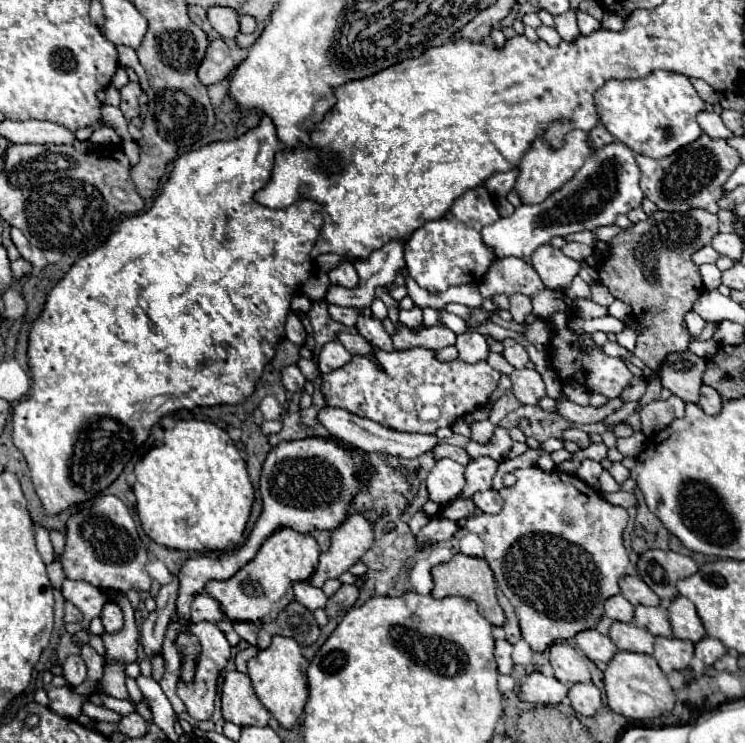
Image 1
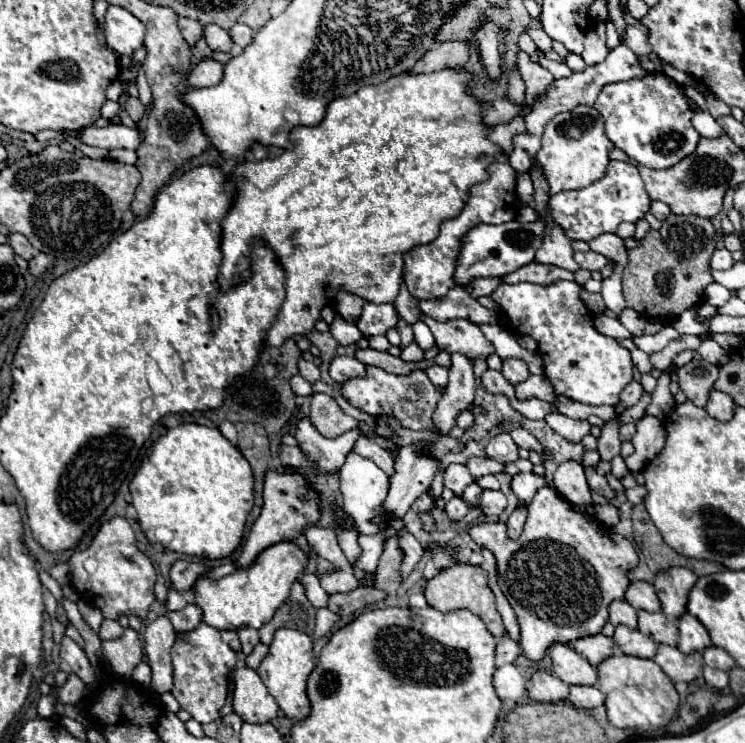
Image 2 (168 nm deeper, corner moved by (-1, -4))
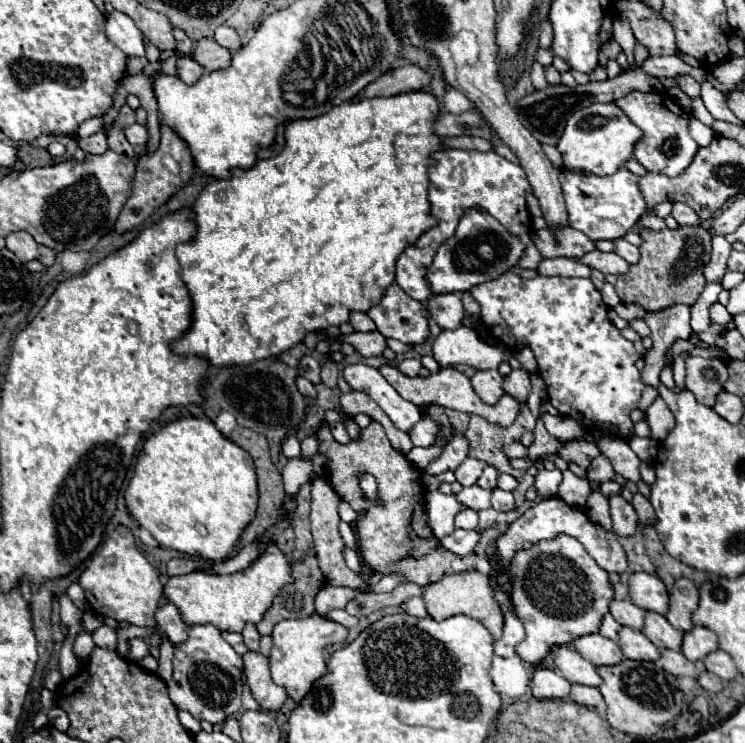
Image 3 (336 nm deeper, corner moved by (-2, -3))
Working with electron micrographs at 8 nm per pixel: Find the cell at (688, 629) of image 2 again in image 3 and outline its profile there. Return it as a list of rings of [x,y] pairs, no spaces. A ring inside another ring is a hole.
[[[693,627],[683,635],[683,655],[691,661],[705,659],[711,651],[717,651],[717,635],[705,627]]]

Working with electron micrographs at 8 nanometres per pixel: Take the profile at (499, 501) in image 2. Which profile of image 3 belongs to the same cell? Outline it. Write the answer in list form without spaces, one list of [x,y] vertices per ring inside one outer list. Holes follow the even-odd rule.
[[[493,489],[493,509],[495,511],[511,511],[515,507],[515,499],[513,499],[513,493],[509,491],[503,491],[503,489]]]

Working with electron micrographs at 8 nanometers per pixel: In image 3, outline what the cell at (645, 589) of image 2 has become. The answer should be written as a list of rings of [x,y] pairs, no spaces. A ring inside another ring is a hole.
[[[633,573],[629,577],[629,597],[641,609],[661,615],[669,611],[669,593],[665,583],[657,575]]]

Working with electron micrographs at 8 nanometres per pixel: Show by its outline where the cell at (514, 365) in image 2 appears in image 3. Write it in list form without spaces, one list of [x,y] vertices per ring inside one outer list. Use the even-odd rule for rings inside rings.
[[[523,369],[511,371],[511,375],[507,375],[503,379],[503,391],[507,395],[511,395],[517,403],[525,403],[531,391],[531,383],[529,383],[529,375]]]

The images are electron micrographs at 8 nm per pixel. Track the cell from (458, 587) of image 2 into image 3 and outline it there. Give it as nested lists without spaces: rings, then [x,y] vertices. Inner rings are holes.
[[[465,571],[465,573],[445,575],[441,581],[431,583],[423,589],[423,601],[425,601],[425,607],[427,607],[429,615],[435,621],[443,621],[443,619],[453,617],[453,615],[467,615],[467,617],[477,619],[479,623],[483,623],[489,629],[489,633],[493,635],[493,639],[501,637],[503,611],[493,599],[489,577],[479,573],[479,571]]]

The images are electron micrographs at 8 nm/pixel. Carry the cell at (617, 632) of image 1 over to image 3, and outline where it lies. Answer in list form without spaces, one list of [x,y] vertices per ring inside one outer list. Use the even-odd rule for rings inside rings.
[[[629,627],[621,629],[619,647],[623,655],[633,661],[657,661],[661,655],[661,651],[641,631],[633,631]]]

